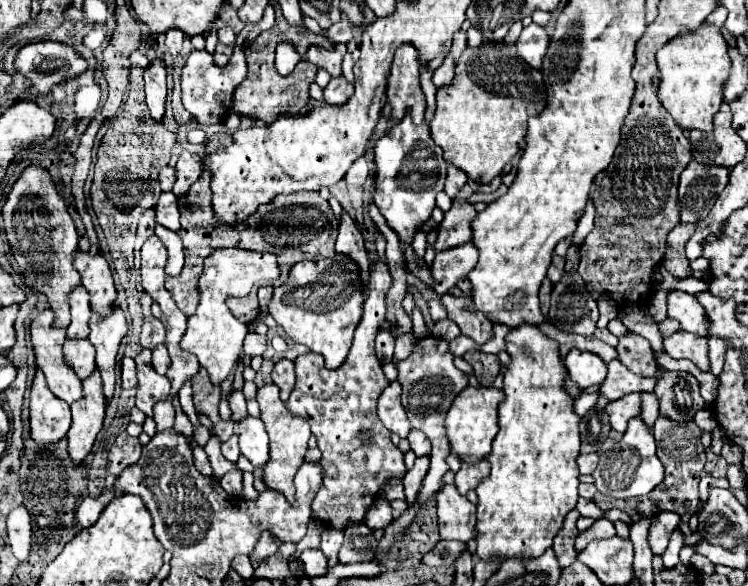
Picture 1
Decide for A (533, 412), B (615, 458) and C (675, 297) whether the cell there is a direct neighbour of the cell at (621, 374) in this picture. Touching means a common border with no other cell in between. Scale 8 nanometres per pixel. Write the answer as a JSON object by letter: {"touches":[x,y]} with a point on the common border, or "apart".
{"A":"apart","B":"apart","C":"apart"}

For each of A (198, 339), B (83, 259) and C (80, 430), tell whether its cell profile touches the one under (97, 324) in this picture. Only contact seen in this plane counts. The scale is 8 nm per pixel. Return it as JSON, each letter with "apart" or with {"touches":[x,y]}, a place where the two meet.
{"A":"apart","B":{"touches":[103,317]},"C":{"touches":[100,386]}}

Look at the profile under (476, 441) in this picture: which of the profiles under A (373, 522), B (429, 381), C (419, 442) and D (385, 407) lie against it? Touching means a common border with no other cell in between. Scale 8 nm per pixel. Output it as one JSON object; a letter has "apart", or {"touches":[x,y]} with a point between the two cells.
{"A":"apart","B":{"touches":[445,418]},"C":"apart","D":"apart"}

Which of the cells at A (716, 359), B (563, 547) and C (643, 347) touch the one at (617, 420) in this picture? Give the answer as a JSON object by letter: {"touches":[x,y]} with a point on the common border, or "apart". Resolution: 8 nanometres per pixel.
{"A":"apart","B":"apart","C":"apart"}

